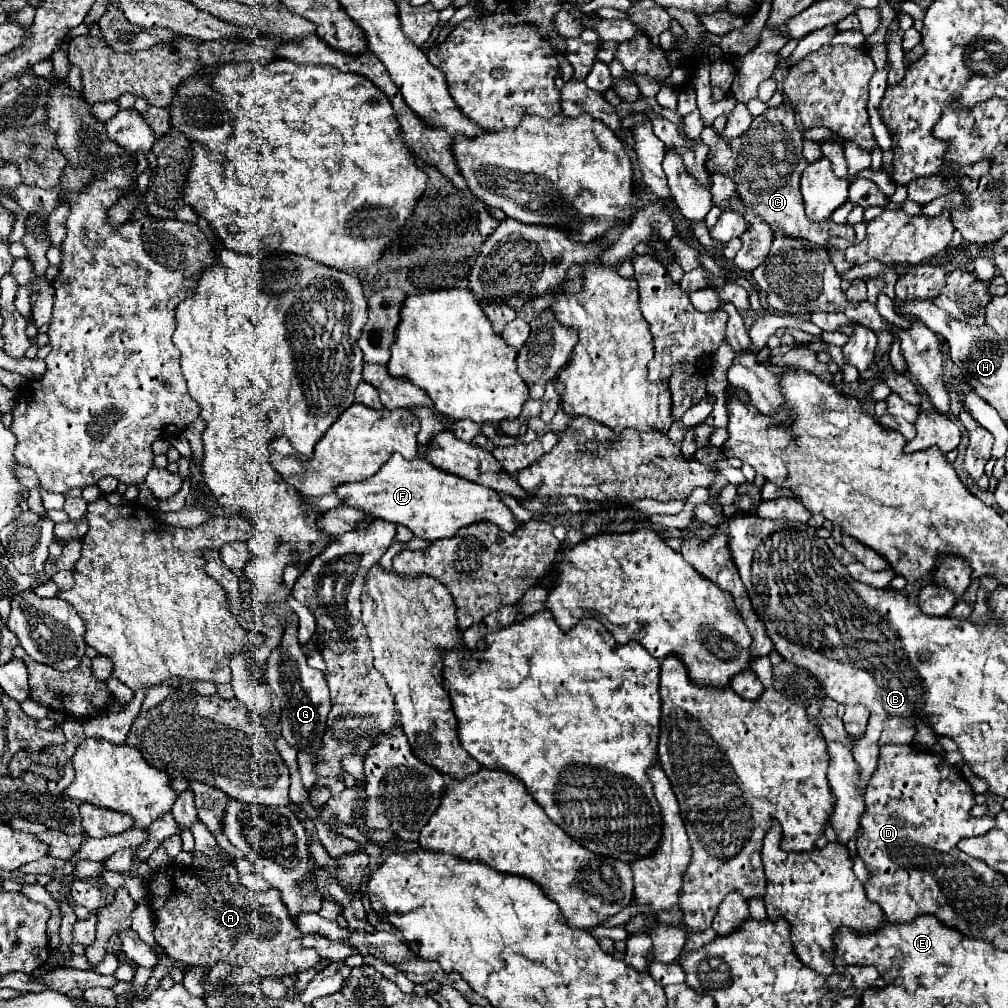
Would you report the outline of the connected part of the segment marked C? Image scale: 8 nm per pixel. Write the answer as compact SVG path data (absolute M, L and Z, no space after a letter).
M777 106L765 110L759 118L751 122L751 128L735 138L735 140L721 140L713 128L705 128L701 132L701 140L709 144L709 172L721 172L731 176L737 184L737 192L741 194L743 202L755 210L757 216L773 228L783 228L785 236L805 238L819 246L827 246L831 238L853 238L853 228L845 224L835 224L831 218L823 222L811 222L805 214L803 199L799 192L799 178L807 160L803 158L803 136L797 130L795 114L791 106Z

